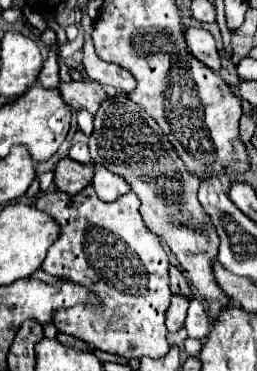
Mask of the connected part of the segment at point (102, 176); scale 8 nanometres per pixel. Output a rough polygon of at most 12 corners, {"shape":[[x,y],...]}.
{"shape":[[97,168],[93,188],[105,202],[131,190],[121,176]]}

